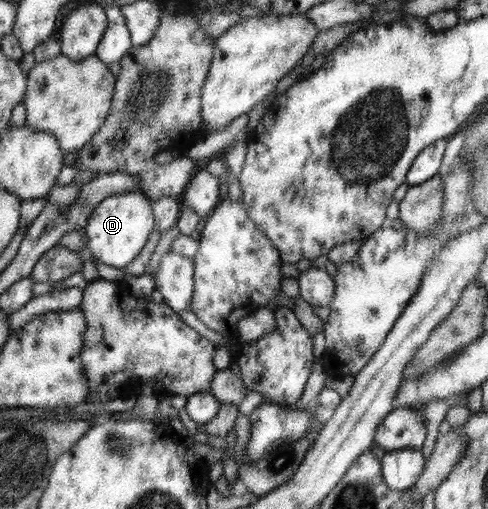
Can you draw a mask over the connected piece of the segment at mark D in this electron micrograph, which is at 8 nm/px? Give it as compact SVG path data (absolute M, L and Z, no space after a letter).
M128 191L110 195L100 201L90 213L83 227L87 245L92 255L115 268L124 268L131 263L155 230L152 202L140 191Z

